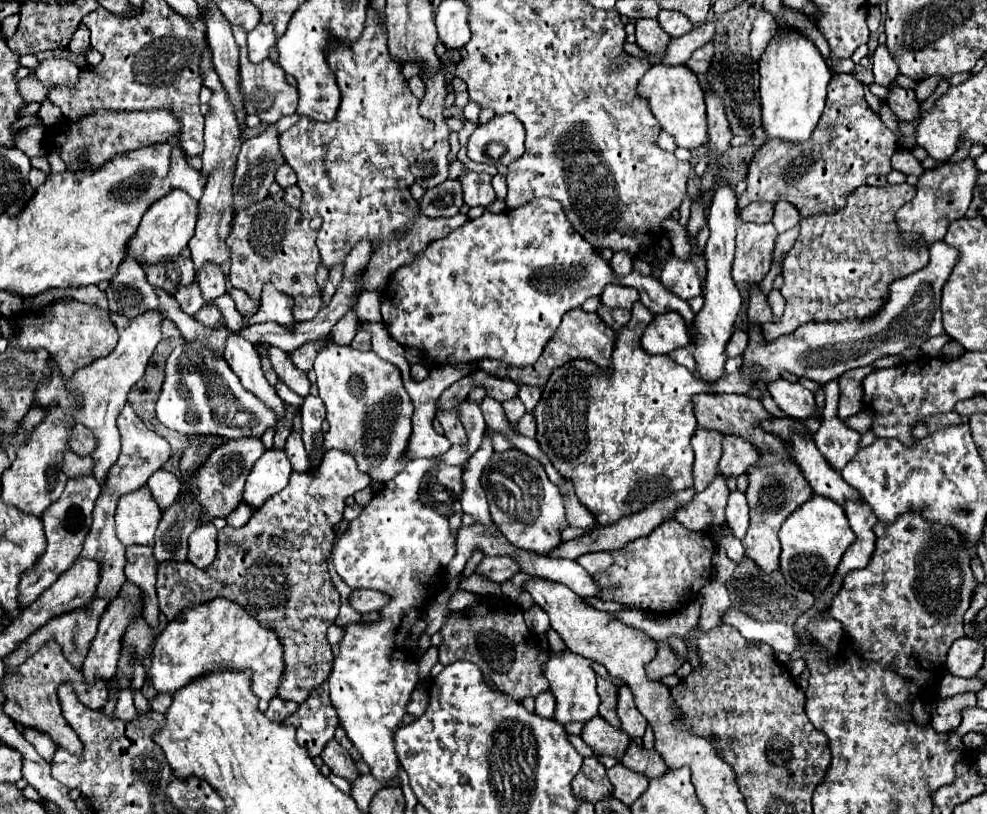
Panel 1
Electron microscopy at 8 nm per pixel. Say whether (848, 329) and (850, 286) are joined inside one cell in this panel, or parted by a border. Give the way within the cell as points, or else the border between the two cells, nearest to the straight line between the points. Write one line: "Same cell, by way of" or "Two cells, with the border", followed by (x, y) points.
Two cells, with the border (809, 323), (841, 323), (843, 320), (850, 319), (870, 319), (873, 316), (876, 316), (884, 308), (884, 305), (890, 298), (890, 287)

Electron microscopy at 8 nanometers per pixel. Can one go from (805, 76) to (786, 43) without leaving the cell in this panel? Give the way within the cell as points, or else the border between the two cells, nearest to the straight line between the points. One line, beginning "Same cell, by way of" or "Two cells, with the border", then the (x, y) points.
Same cell, by way of (804, 75)

